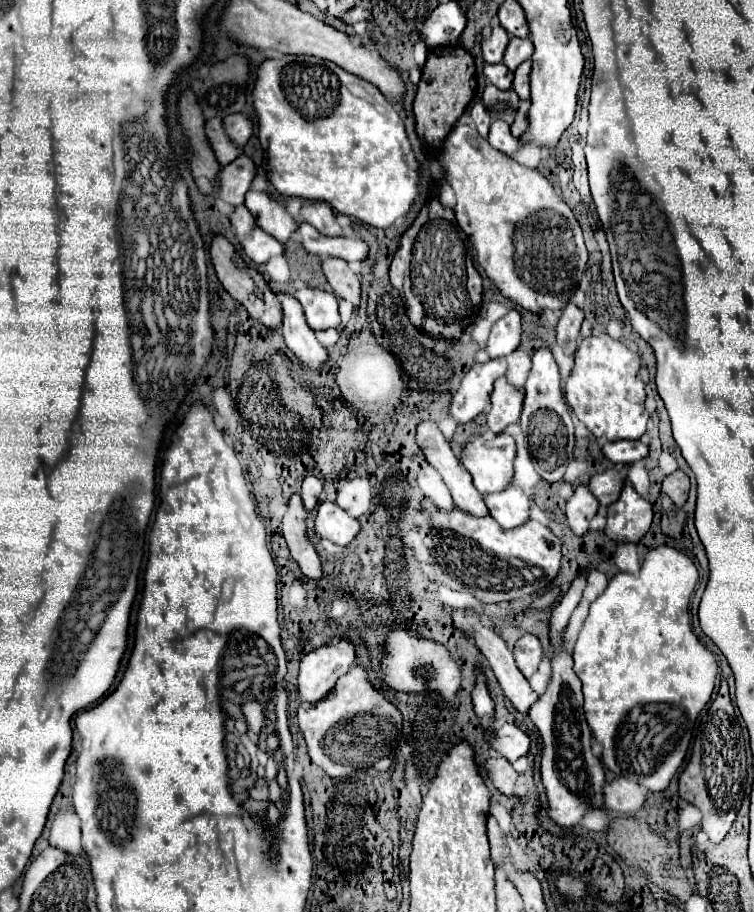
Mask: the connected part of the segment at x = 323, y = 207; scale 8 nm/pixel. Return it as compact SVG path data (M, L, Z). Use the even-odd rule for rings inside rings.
M306 203L300 209L300 219L314 225L324 235L342 235L342 227L336 223L336 215L326 203Z

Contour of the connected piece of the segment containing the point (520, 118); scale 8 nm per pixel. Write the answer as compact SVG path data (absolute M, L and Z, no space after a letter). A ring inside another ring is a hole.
M520 101L520 107L518 107L518 113L516 113L516 119L512 123L512 135L516 139L520 139L520 135L526 131L528 127L528 109L530 109L530 101Z

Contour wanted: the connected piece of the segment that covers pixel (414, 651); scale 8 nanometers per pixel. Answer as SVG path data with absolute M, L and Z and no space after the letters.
M408 629L390 631L388 647L382 657L382 673L386 685L396 691L436 691L446 699L446 703L454 701L454 695L460 689L460 669L448 651L434 641L412 635Z

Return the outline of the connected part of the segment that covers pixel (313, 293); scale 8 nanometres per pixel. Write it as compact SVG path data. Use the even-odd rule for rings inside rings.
M302 289L296 291L294 297L300 301L310 329L326 331L340 325L338 301L332 293L318 291L318 289Z

